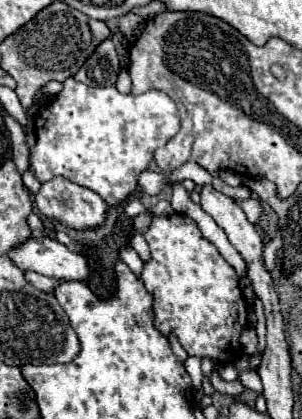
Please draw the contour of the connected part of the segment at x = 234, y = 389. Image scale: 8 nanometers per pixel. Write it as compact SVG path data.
M213 372L213 376L211 376L211 384L217 392L225 392L225 394L231 394L231 396L239 396L245 390L243 384L221 384L221 380L217 378L217 372Z

